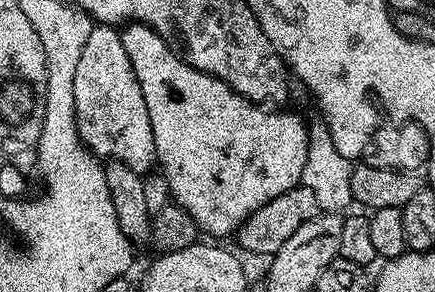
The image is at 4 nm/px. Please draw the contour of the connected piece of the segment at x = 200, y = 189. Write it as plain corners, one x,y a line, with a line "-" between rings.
130,22
120,29
120,34
123,50
127,50
127,58
131,58
135,78
139,78
139,86
143,90
143,102
147,102
147,114
151,118
151,130
157,151
156,163
159,165
160,175
164,176
165,181
169,183
170,197
180,208
187,210
187,214
191,214
191,218
195,218
197,227
202,233
210,232
213,236
232,237
247,217
255,210
259,210
259,206
267,206
267,202
271,202
271,198
279,198
279,194
287,194
287,190
301,184
301,175
307,163
309,130
306,121
301,121
296,116
298,114
296,111
270,110
260,104
253,104
247,98
240,96
234,88
227,87
219,78
208,76
205,72
200,72
198,68
191,67
186,60
182,60
177,53
169,49
165,40
159,38
159,34
155,34
155,30
151,30
146,24

